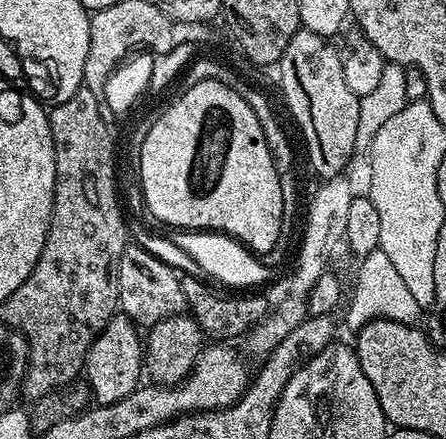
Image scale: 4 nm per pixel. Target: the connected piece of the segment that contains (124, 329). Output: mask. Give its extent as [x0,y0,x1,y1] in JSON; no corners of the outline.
[84,313,144,404]

